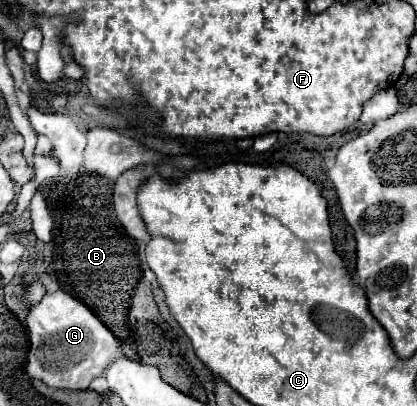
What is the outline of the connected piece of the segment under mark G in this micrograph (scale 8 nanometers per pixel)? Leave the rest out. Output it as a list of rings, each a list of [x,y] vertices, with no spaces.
[[[58,288],[32,304],[26,314],[30,350],[26,372],[30,378],[42,380],[50,388],[88,390],[96,376],[120,356],[118,339],[84,306],[80,300]]]

